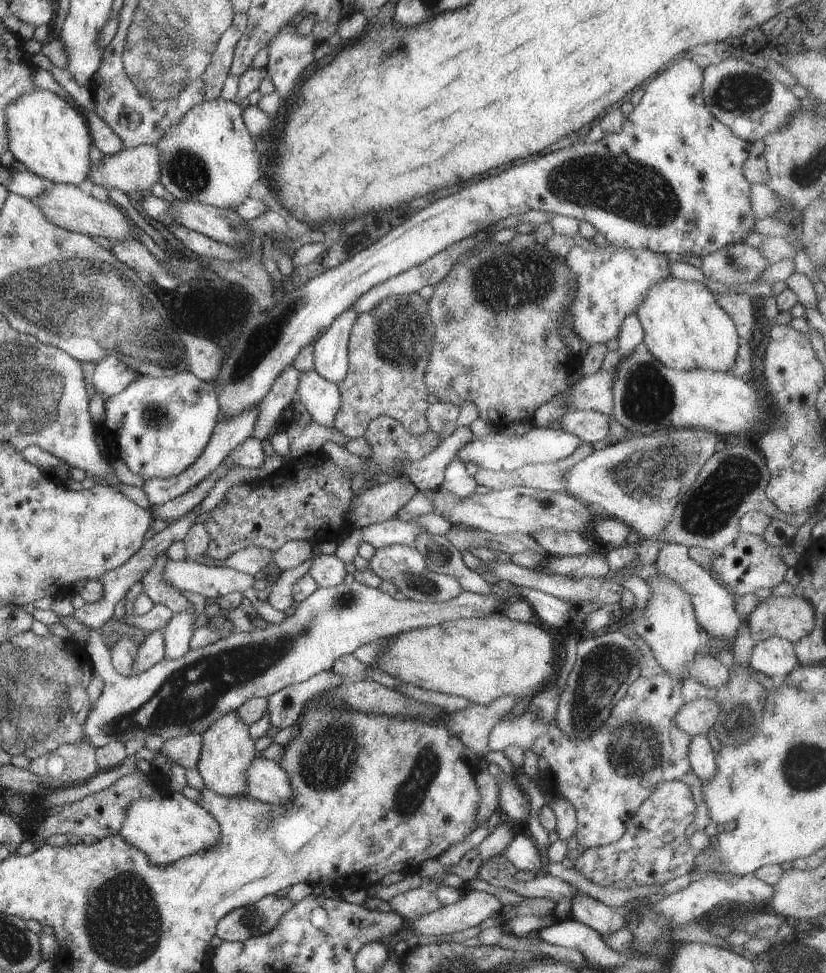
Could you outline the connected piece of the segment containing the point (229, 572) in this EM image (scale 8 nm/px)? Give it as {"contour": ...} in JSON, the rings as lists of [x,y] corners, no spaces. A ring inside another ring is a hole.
{"contour":[[[173,561],[163,564],[162,580],[178,590],[197,592],[206,598],[218,599],[230,592],[245,592],[254,586],[254,577],[228,567],[208,567],[194,561]]]}

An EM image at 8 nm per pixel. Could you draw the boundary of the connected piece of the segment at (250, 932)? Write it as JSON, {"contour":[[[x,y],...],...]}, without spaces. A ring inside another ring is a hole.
{"contour":[[[268,894],[254,904],[228,912],[218,922],[216,936],[226,942],[244,942],[250,937],[268,934],[294,903],[288,897]]]}

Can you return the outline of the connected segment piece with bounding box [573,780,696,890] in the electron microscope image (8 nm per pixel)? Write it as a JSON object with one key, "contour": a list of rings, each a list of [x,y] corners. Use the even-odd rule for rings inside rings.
{"contour":[[[662,782],[658,784],[652,794],[642,802],[638,812],[630,819],[624,831],[624,836],[608,844],[596,848],[588,848],[574,861],[574,870],[578,871],[586,880],[590,880],[599,886],[618,889],[630,889],[631,887],[656,885],[663,886],[666,882],[693,872],[694,853],[691,850],[689,839],[685,832],[688,826],[696,818],[696,802],[692,796],[692,790],[684,782]]]}

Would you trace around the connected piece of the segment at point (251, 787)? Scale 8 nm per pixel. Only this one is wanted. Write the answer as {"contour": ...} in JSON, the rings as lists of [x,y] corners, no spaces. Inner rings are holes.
{"contour":[[[264,757],[254,758],[246,770],[248,797],[274,805],[292,804],[290,776],[282,766]]]}

